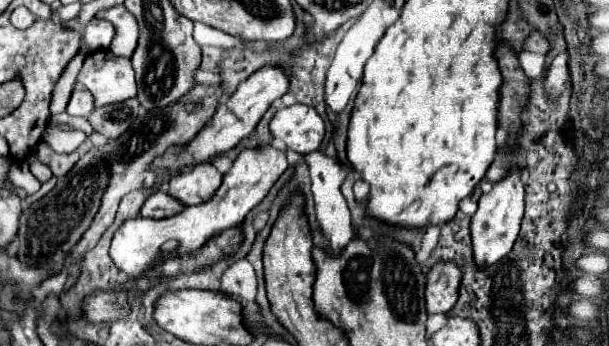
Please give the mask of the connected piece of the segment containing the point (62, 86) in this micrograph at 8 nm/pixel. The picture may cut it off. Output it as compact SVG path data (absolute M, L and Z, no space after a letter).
M77 52L73 56L73 60L67 64L67 68L63 70L61 78L57 80L57 84L53 88L53 98L51 98L51 114L65 112L65 106L69 102L69 96L71 96L71 90L73 90L73 84L77 80L77 74L81 70L83 60L85 60L85 54Z

